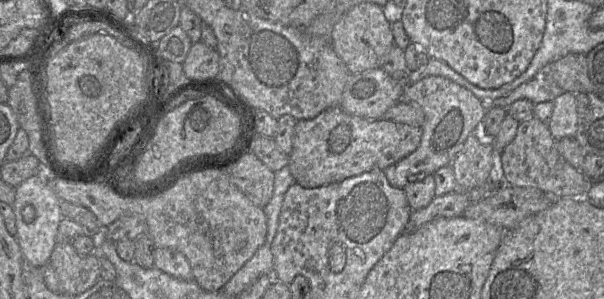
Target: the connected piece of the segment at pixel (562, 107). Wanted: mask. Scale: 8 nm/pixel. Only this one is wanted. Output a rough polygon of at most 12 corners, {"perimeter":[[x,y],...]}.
{"perimeter":[[575,94],[553,101],[547,122],[554,139],[575,136]]}

